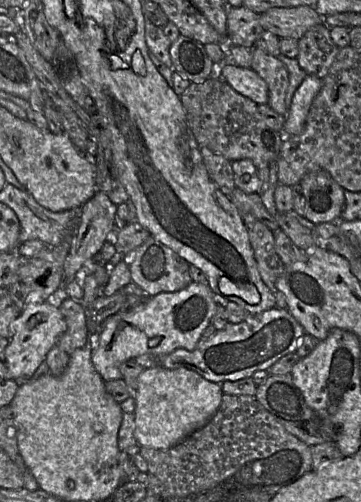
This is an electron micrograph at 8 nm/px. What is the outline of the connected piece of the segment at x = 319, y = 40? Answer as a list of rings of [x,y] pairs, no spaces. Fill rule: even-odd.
[[[317,24],[298,40],[298,63],[307,73],[323,80],[339,51],[330,36],[330,27]]]

